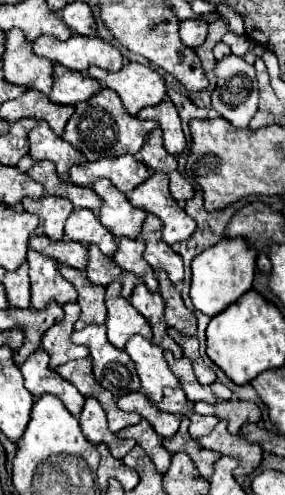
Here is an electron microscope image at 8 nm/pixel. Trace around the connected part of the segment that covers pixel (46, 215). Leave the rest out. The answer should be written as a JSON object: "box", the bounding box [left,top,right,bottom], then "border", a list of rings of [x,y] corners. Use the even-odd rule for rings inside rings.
{"box":[22,195,74,241],"border":[[[44,195],[40,199],[26,197],[22,201],[22,207],[24,207],[24,211],[36,213],[42,219],[44,233],[52,241],[64,239],[64,223],[66,223],[68,215],[74,209],[68,199],[64,199],[64,197],[50,197],[50,195]]]}

